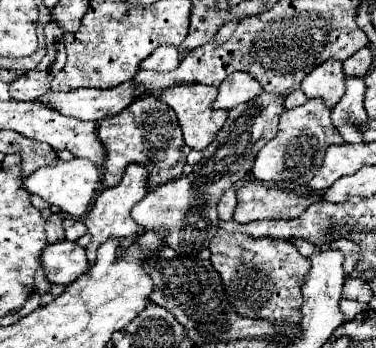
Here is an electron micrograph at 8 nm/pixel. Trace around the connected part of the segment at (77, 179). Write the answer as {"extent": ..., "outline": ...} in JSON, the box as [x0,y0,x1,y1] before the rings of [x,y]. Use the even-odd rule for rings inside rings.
{"extent":[23,159,101,217],"outline":[[[73,159],[71,163],[59,163],[59,165],[53,165],[53,167],[41,167],[37,169],[35,173],[31,173],[23,185],[29,193],[33,195],[39,195],[43,197],[45,201],[49,201],[51,205],[59,207],[63,213],[69,213],[73,217],[81,217],[89,211],[95,195],[97,195],[97,189],[99,189],[99,179],[101,179],[101,173],[99,173],[99,167],[93,165],[91,161],[83,161],[83,159]]]}

